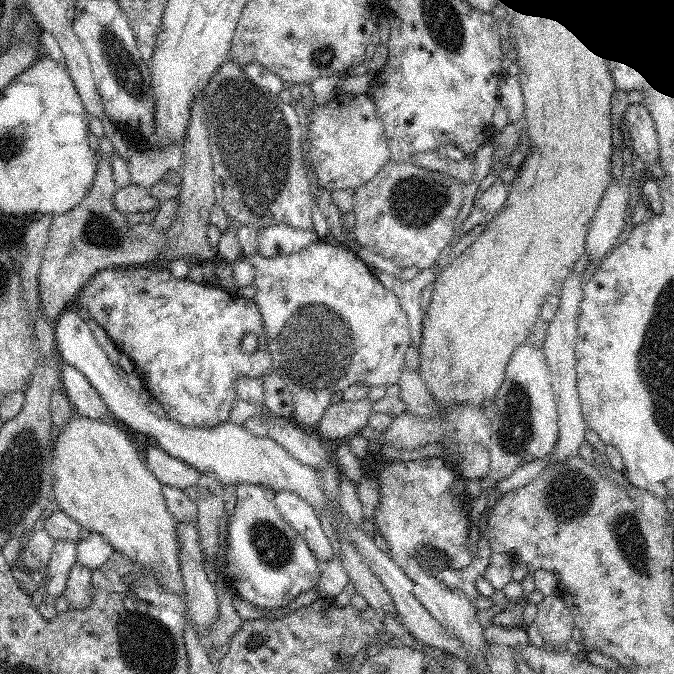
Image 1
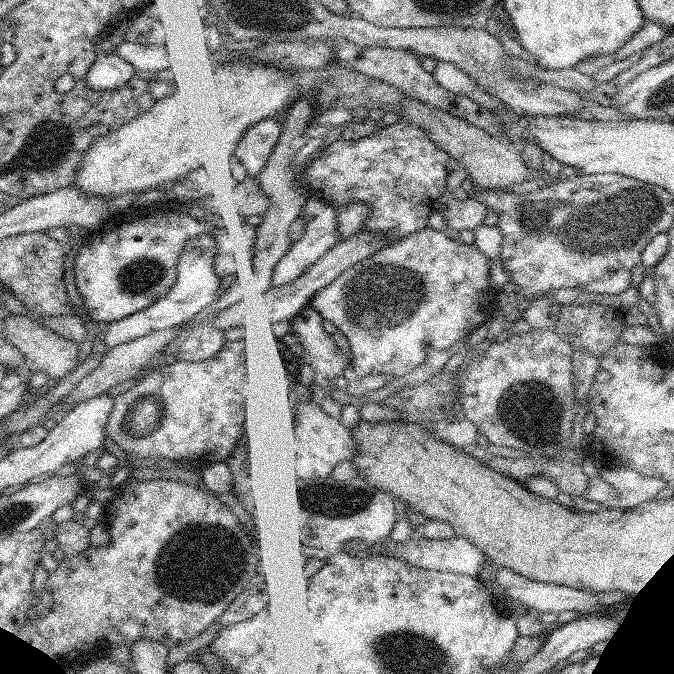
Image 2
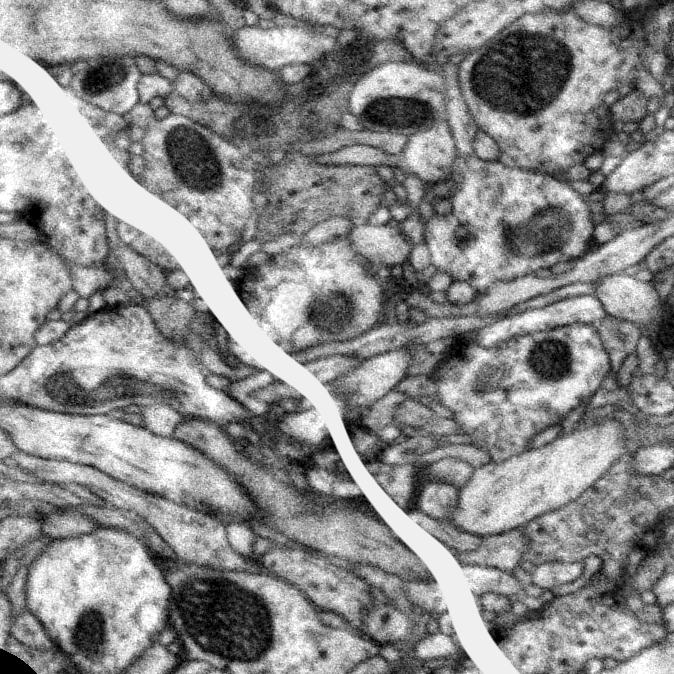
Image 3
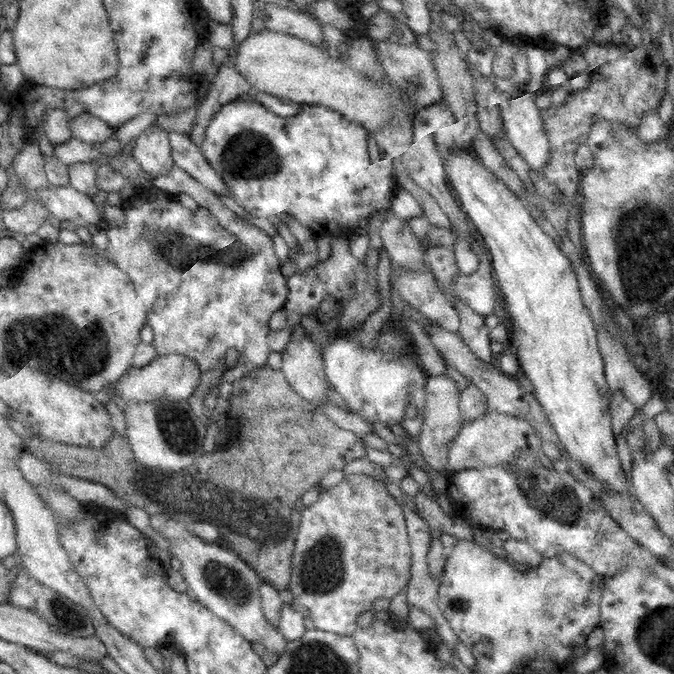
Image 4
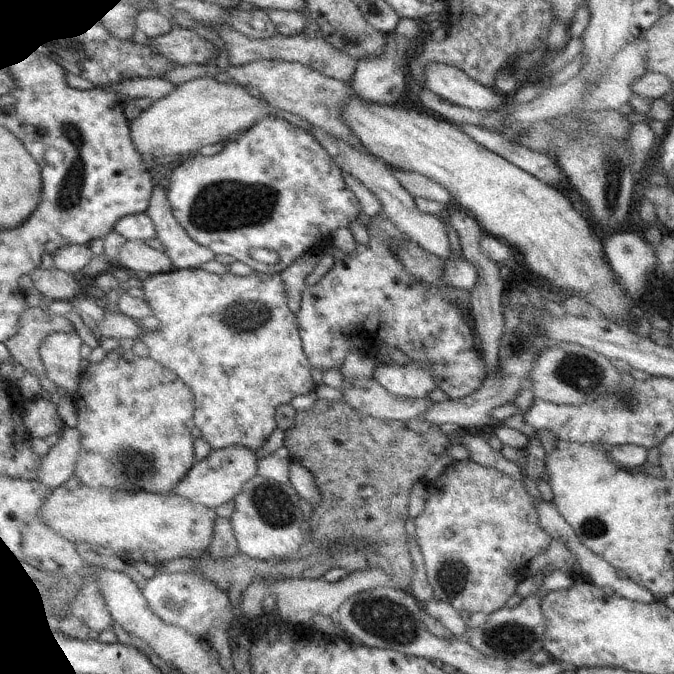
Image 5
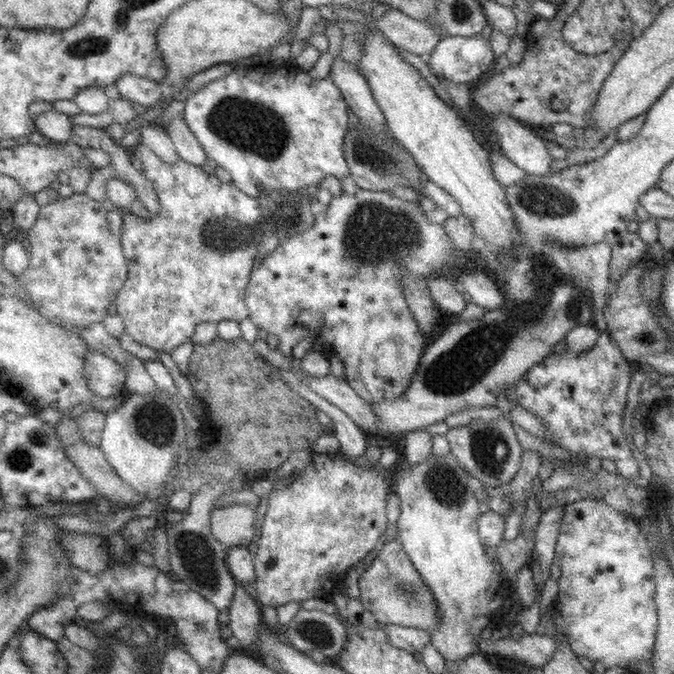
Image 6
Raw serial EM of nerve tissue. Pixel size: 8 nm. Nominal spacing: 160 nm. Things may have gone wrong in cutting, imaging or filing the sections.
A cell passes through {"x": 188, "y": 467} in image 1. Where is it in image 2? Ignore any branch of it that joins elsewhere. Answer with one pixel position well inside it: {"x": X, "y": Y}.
{"x": 254, "y": 148}

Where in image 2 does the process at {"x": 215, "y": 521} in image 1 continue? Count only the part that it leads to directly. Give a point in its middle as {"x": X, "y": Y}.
{"x": 245, "y": 200}

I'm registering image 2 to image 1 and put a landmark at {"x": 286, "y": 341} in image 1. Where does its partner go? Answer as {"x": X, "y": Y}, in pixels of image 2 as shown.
{"x": 386, "y": 273}

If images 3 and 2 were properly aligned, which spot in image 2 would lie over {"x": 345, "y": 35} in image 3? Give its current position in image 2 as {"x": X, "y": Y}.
{"x": 414, "y": 567}

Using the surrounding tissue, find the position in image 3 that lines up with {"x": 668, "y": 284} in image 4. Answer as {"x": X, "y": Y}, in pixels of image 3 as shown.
{"x": 185, "y": 604}

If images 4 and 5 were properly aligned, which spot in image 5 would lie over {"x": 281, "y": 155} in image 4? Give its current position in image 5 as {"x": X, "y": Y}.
{"x": 246, "y": 192}

